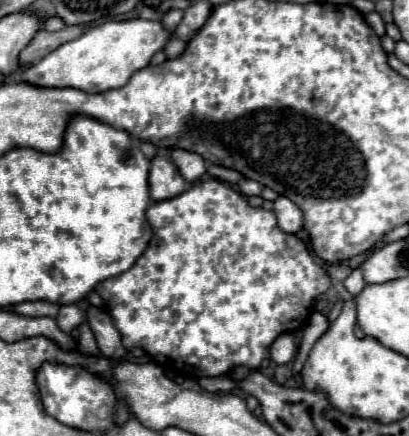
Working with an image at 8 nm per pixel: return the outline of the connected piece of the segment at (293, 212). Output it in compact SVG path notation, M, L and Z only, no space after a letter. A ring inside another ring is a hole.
M279 196L273 202L273 212L277 216L277 226L283 232L297 232L303 226L303 212L285 196Z

